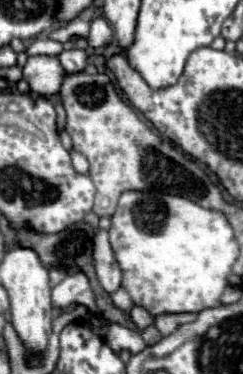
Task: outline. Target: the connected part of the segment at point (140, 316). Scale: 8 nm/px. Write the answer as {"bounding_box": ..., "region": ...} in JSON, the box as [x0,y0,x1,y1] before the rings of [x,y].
{"bounding_box":[130,306,154,330],"region":[[[134,306],[134,308],[130,310],[130,316],[132,316],[132,322],[134,322],[140,330],[154,324],[154,316],[152,316],[146,308],[142,308],[142,306]]]}

